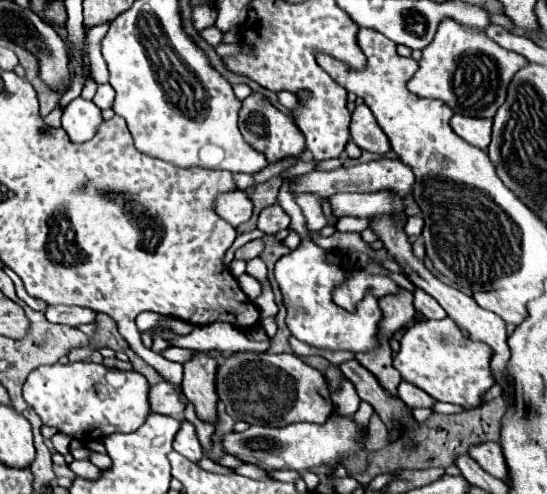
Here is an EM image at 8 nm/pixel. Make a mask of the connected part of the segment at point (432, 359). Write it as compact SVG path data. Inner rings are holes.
M451 318L417 322L403 332L399 342L407 342L407 348L399 348L393 366L401 372L405 382L419 386L437 402L449 402L471 410L481 406L483 394L495 384L491 372L493 350L487 344L469 340Z

